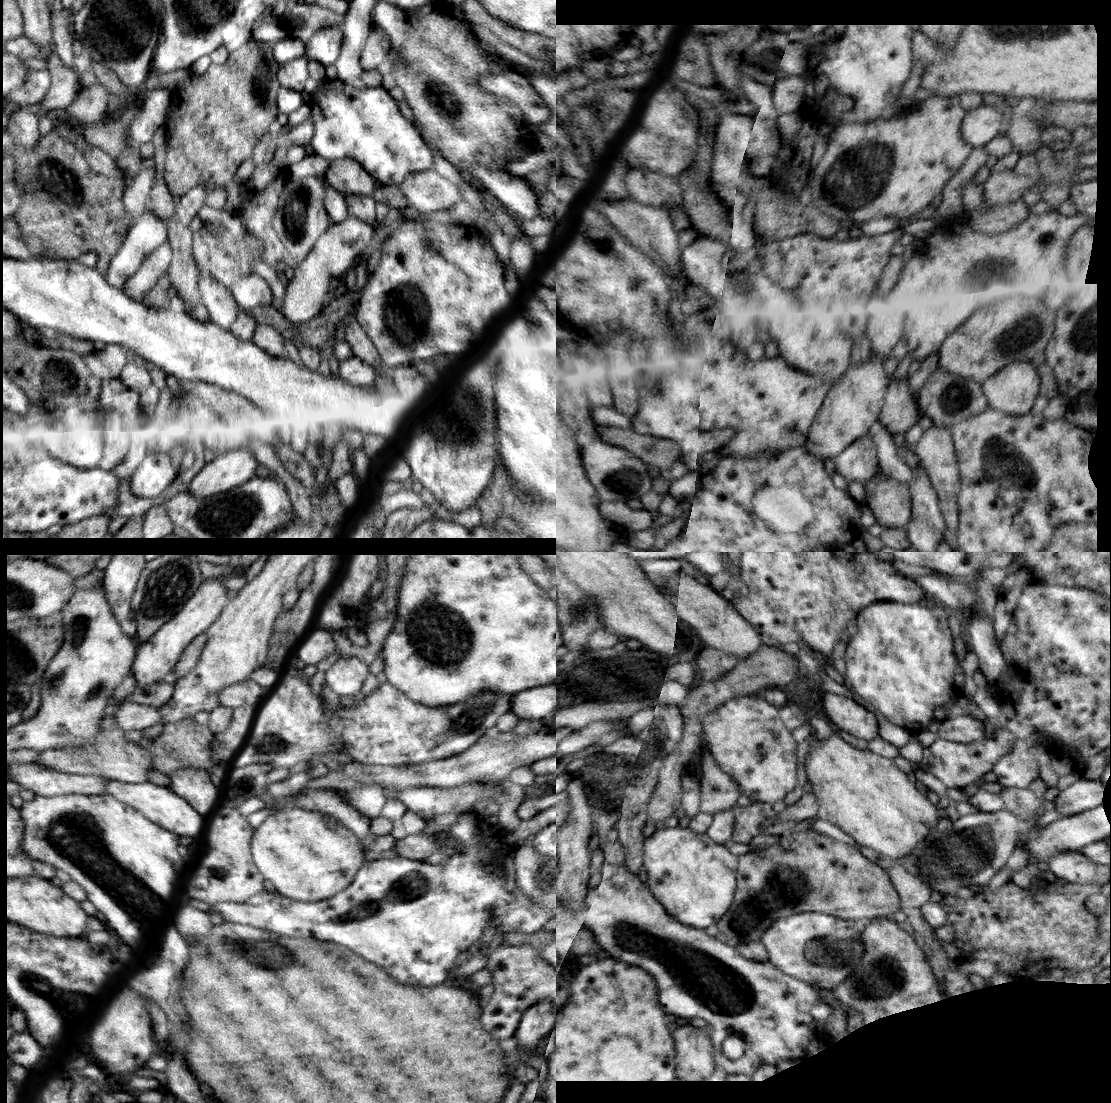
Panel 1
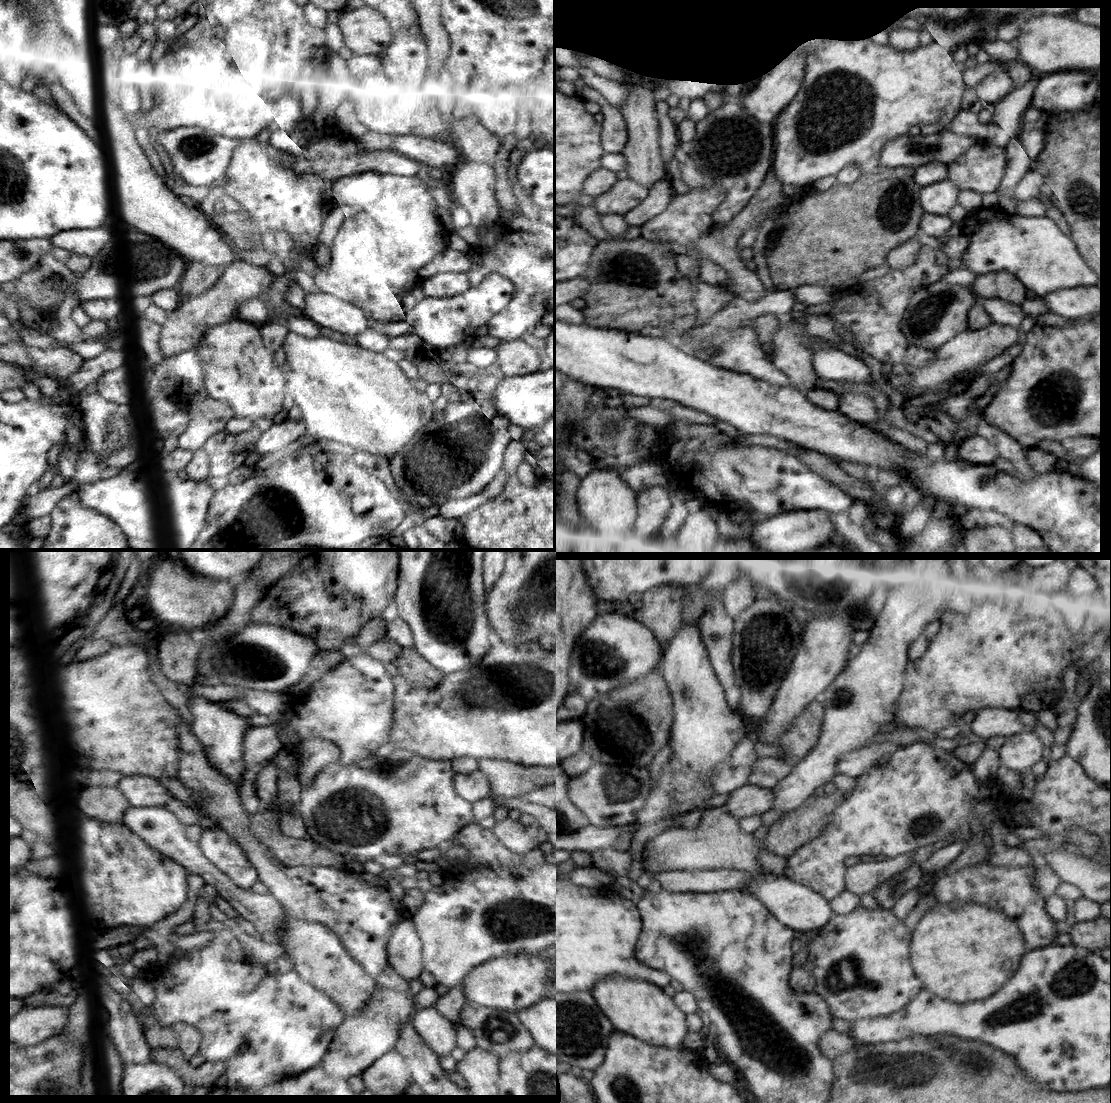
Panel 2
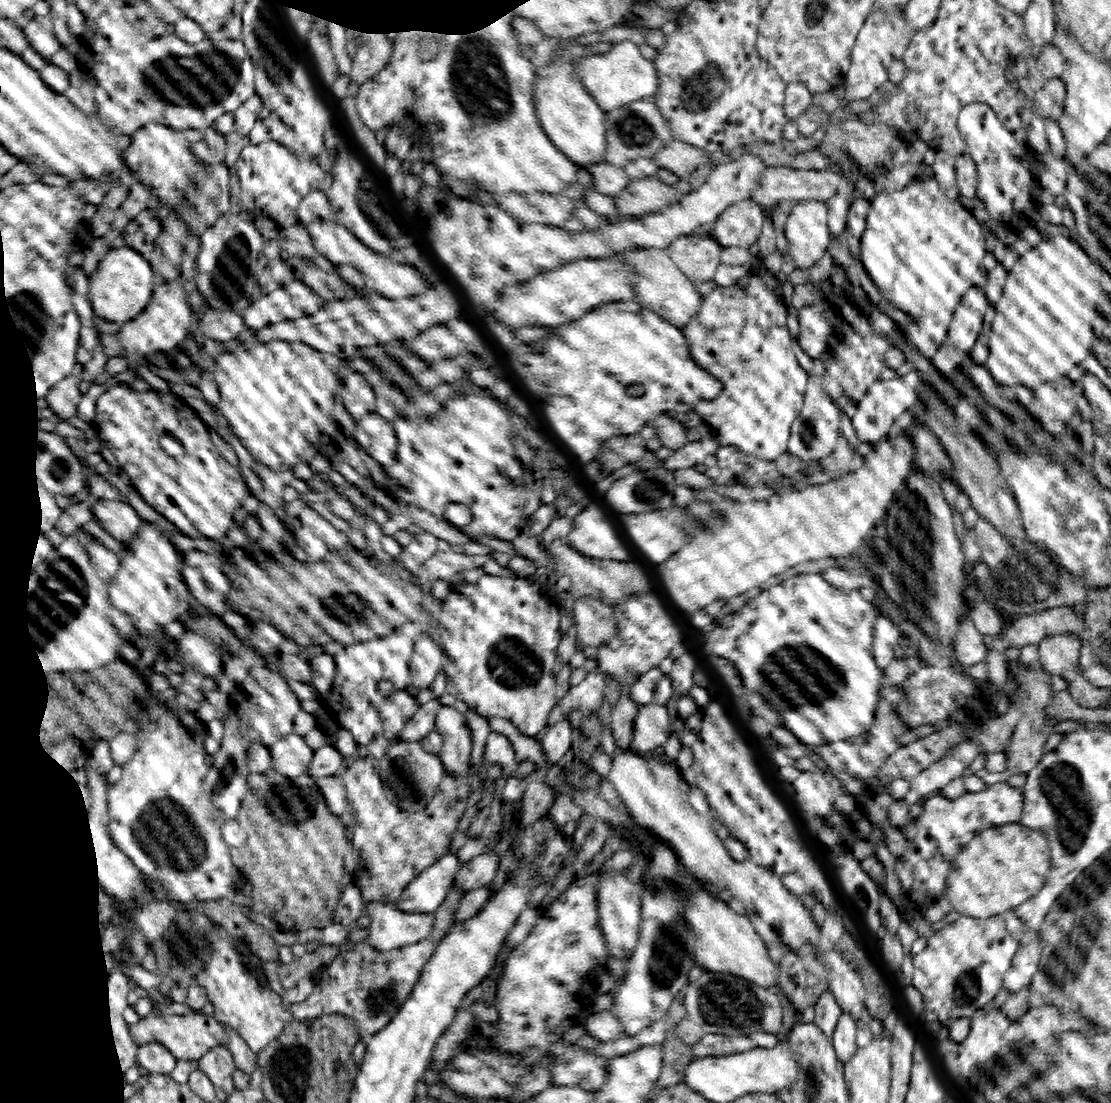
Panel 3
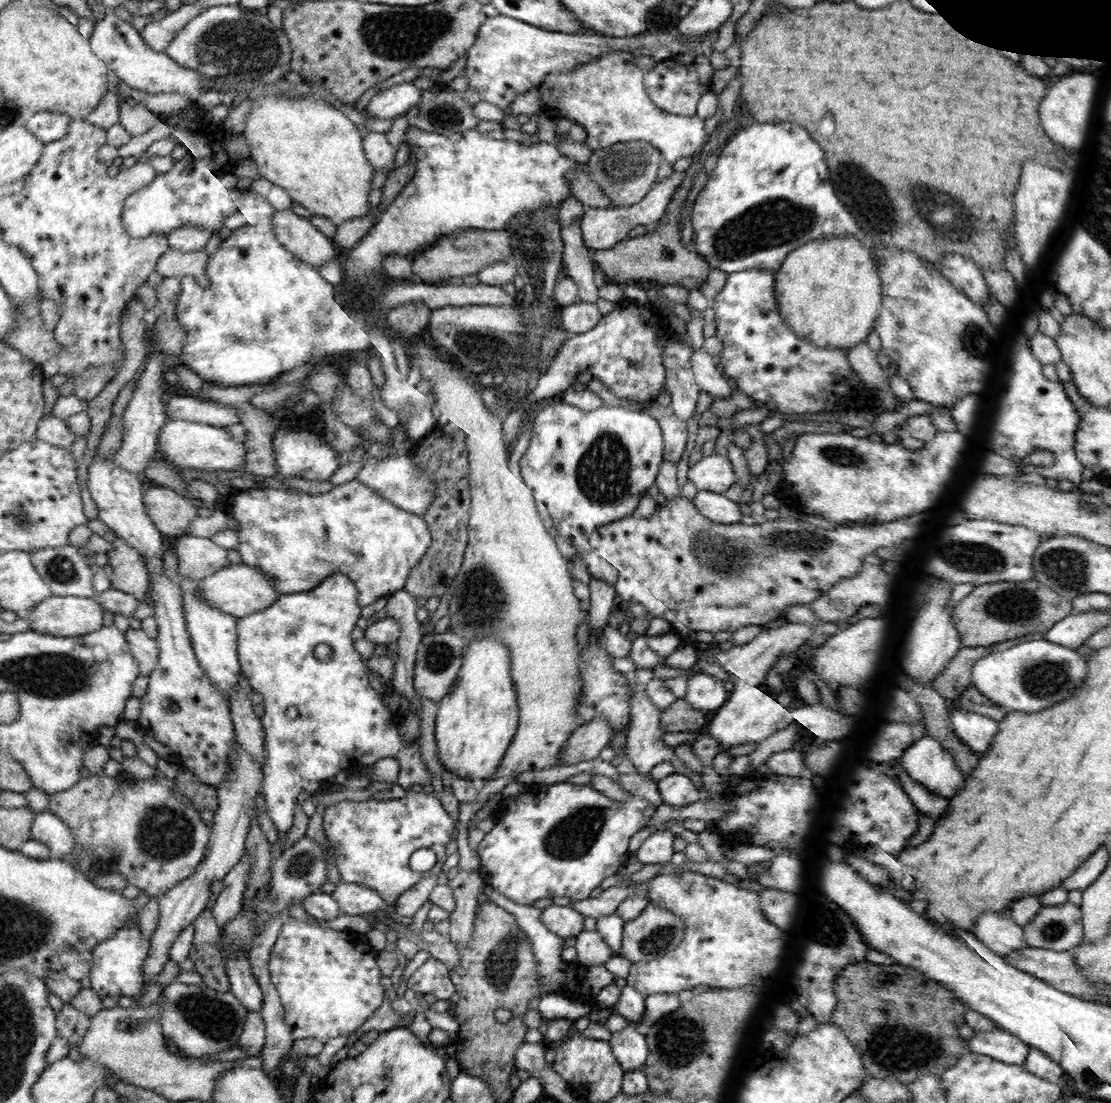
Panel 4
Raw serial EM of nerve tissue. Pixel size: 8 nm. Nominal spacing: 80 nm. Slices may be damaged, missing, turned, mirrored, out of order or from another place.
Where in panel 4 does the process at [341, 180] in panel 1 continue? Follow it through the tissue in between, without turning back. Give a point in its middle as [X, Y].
[591, 950]

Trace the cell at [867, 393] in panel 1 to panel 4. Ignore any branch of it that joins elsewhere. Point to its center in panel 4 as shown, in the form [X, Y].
[240, 588]

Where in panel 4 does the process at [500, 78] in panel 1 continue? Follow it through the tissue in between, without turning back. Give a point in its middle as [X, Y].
[432, 976]

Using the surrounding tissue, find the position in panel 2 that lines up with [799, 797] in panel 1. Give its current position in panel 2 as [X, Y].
[288, 413]

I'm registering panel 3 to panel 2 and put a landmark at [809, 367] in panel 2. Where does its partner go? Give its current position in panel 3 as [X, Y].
[430, 908]

